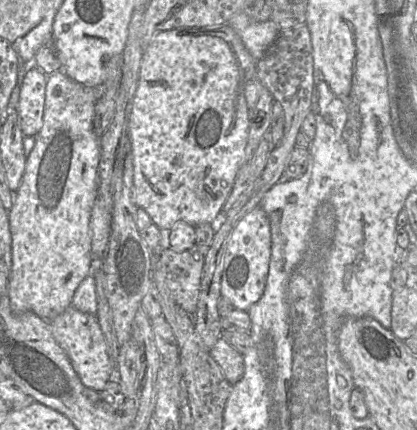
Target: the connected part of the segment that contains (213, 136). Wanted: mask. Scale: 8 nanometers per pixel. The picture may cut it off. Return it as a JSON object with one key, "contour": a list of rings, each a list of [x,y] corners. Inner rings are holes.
{"contour":[[[228,25],[203,26],[201,28],[177,28],[159,32],[146,46],[140,65],[139,81],[129,119],[129,134],[133,153],[132,198],[138,208],[144,209],[160,230],[170,230],[179,221],[193,226],[200,223],[217,223],[223,205],[232,190],[240,167],[245,163],[245,147],[248,140],[248,109],[244,89],[254,75],[256,61],[246,52],[239,36]]]}

